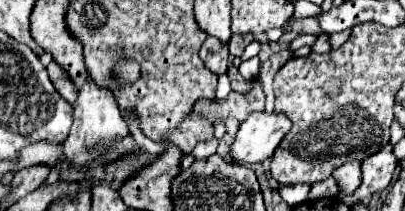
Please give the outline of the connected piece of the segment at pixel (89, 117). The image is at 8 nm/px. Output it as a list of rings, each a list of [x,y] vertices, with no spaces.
[[[83,83],[73,109],[75,109],[75,123],[73,123],[71,135],[67,137],[63,147],[65,147],[65,155],[69,157],[69,161],[75,165],[75,169],[81,171],[83,165],[91,163],[93,157],[99,155],[99,151],[103,151],[115,139],[121,139],[123,135],[127,135],[129,129],[127,129],[125,121],[121,119],[121,111],[119,111],[115,93],[109,87],[99,87],[95,83]]]

